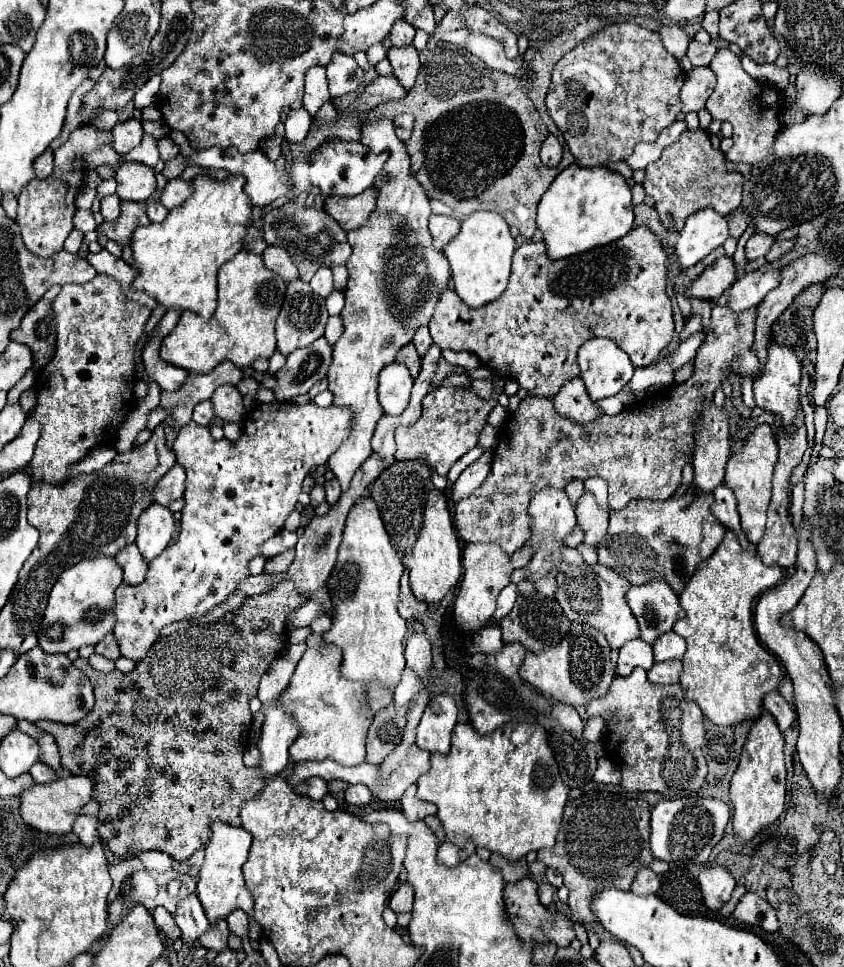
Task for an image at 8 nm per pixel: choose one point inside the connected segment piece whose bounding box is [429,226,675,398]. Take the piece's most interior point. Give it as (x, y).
(533, 332)

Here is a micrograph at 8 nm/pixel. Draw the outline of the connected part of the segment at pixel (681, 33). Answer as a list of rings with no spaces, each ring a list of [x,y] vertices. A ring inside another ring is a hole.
[[[663,26],[661,28],[661,40],[663,40],[663,46],[669,54],[673,54],[679,62],[683,60],[683,56],[687,54],[687,34],[685,30],[677,28],[677,26]]]

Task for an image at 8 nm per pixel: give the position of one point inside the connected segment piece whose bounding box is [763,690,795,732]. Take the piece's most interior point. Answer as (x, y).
(784, 715)

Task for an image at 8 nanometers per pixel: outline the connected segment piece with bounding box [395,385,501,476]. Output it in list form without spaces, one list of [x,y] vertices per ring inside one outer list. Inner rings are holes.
[[[496,385],[492,400],[487,401],[479,398],[469,388],[441,386],[431,390],[423,398],[423,416],[415,424],[399,426],[395,430],[395,442],[397,442],[395,460],[407,462],[415,458],[425,458],[431,470],[435,470],[439,476],[447,476],[451,466],[471,448],[477,446],[477,438],[487,424],[487,414],[498,403],[500,392],[500,388]]]

